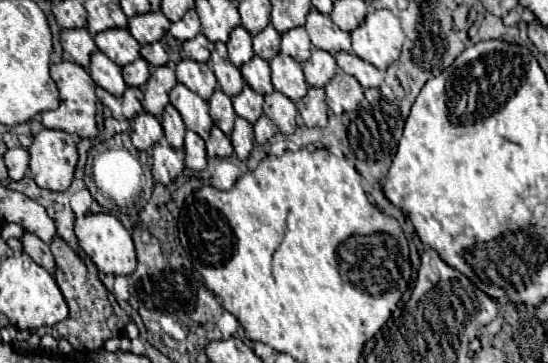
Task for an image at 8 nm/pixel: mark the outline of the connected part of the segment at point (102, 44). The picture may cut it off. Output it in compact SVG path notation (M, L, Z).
M111 28L105 32L99 32L93 36L97 48L109 56L113 62L117 62L119 66L127 66L129 62L137 60L139 54L139 42L129 34L129 30L125 28Z

